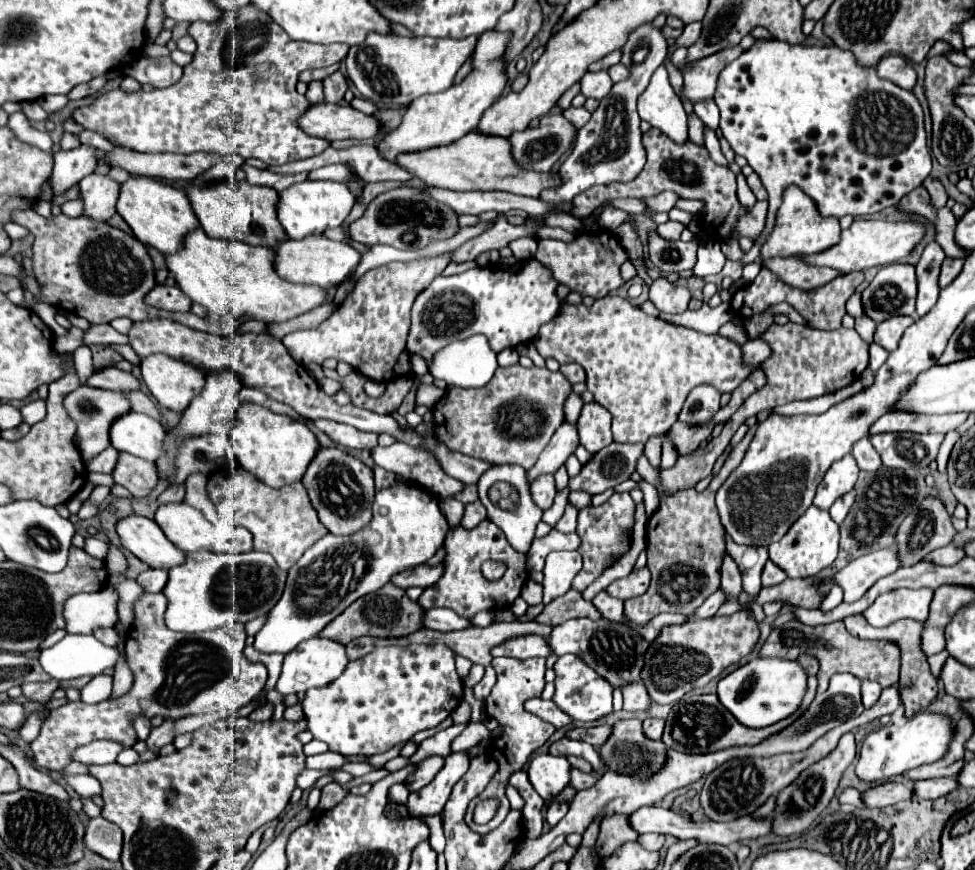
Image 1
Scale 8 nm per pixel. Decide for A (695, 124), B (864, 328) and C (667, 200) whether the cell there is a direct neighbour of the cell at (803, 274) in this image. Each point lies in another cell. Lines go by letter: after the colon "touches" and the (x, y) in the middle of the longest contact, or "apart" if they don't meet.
A: apart
B: apart
C: apart

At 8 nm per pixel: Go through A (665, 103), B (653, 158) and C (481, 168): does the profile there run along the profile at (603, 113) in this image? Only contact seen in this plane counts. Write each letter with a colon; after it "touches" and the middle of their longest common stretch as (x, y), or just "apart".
A: touches (643, 91)
B: touches (619, 181)
C: touches (551, 186)

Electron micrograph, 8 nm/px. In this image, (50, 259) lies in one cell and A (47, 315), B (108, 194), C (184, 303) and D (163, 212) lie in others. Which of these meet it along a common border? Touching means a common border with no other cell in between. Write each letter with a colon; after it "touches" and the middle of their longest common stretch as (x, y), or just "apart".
A: touches (48, 303)
B: touches (95, 219)
C: touches (152, 305)
D: touches (139, 239)

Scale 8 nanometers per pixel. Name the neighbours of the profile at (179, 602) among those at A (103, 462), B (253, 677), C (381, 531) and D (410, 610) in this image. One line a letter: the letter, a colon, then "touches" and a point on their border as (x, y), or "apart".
A: apart
B: touches (190, 632)
C: touches (280, 596)
D: apart

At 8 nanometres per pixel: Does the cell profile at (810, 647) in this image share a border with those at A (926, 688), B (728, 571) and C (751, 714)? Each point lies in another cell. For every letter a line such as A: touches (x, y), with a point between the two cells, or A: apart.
A: touches (878, 639)
B: apart
C: touches (778, 657)

